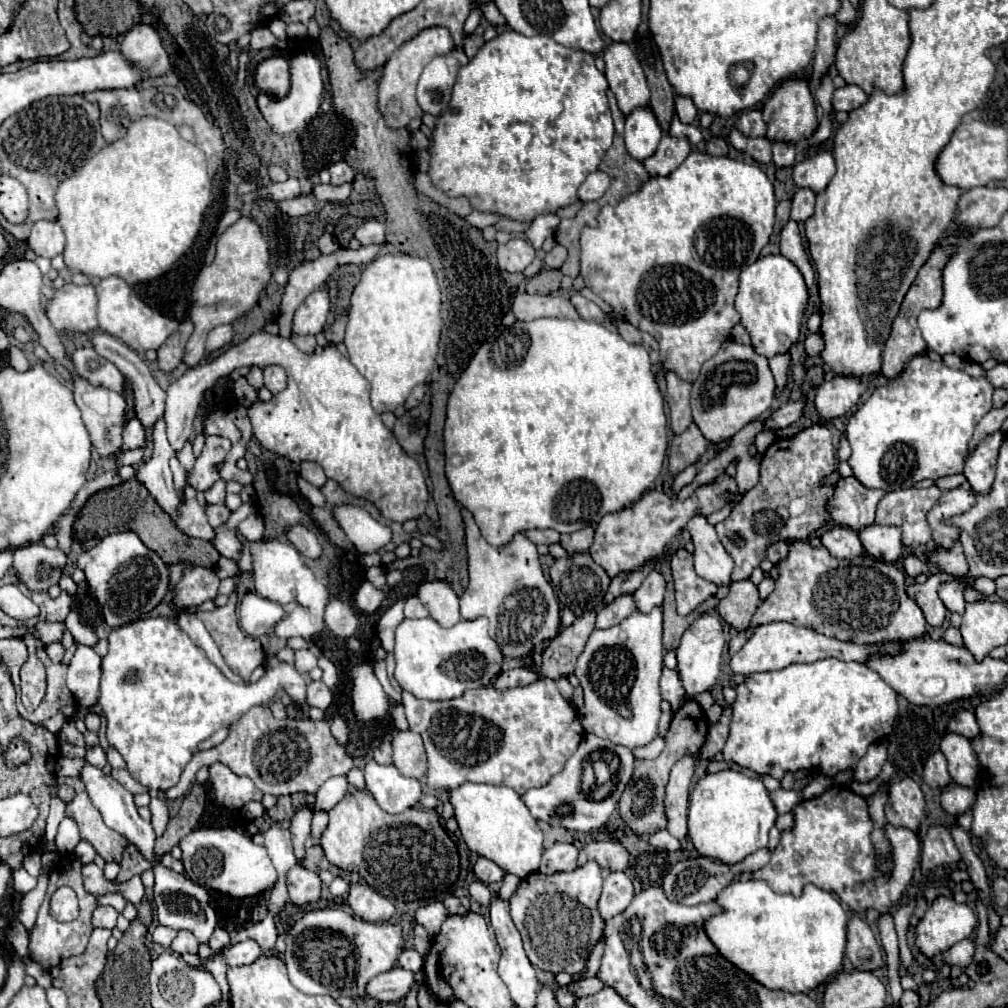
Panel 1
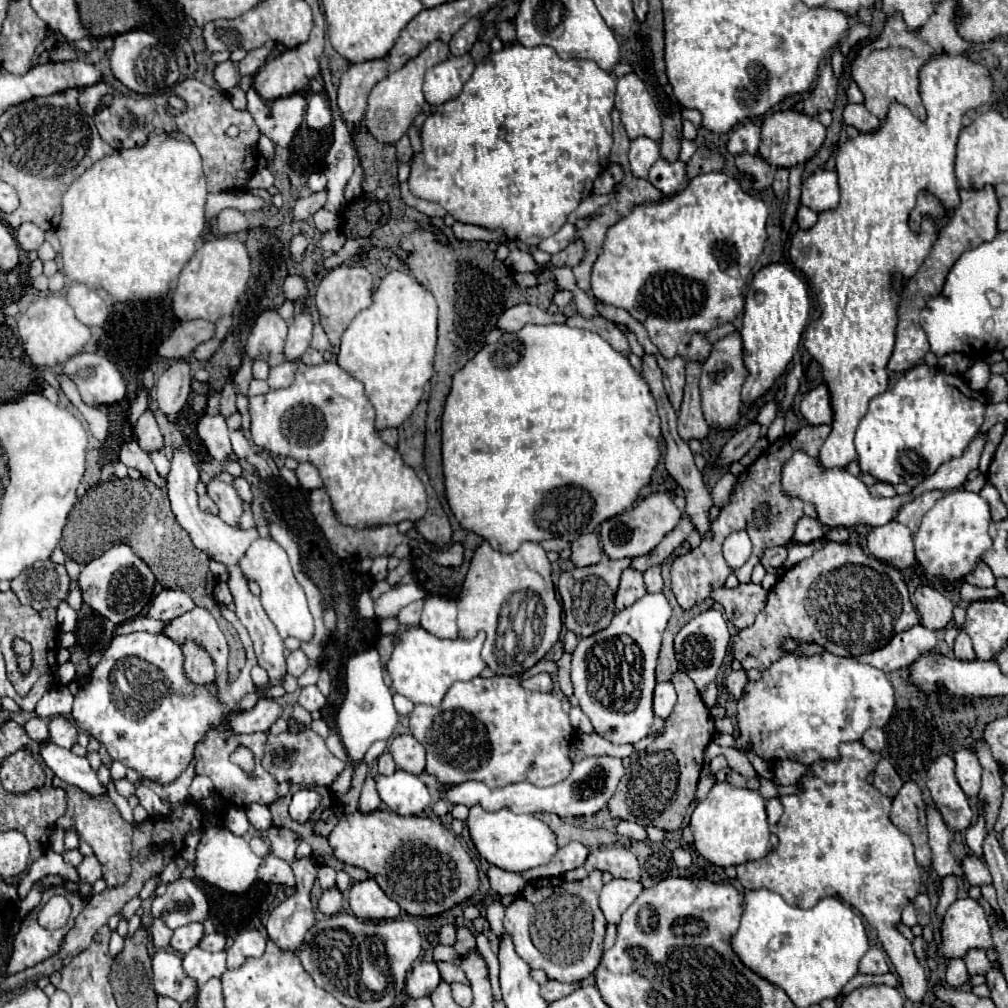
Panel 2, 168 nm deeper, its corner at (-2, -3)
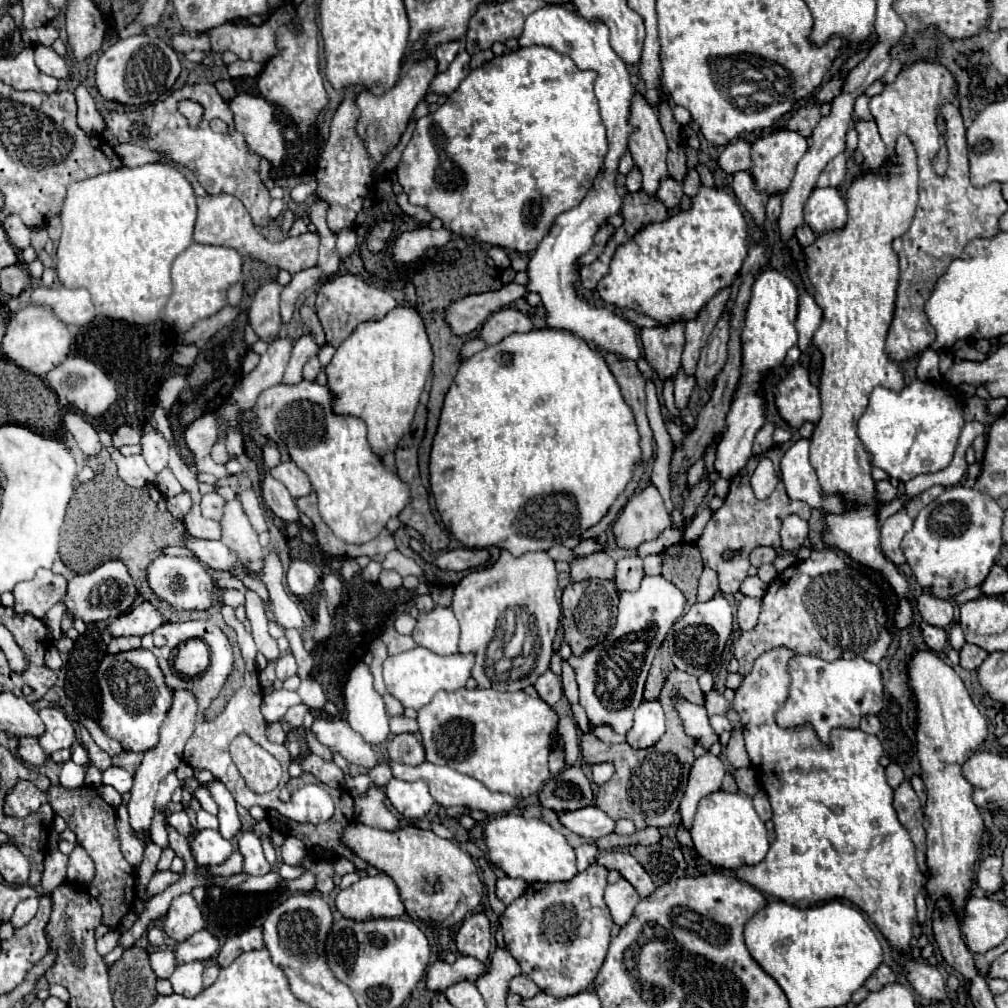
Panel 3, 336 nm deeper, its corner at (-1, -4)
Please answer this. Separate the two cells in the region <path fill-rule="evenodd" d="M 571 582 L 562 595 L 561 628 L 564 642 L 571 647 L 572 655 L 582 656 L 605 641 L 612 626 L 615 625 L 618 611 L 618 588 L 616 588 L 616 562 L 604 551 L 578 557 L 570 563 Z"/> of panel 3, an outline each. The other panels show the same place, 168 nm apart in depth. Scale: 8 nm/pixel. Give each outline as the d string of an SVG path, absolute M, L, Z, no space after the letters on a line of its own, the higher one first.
M604 551L578 557L570 563L570 575L573 582L590 579L615 581L616 562Z
M609 580L571 581L562 594L560 623L564 630L564 642L571 647L572 655L582 656L596 644L602 644L615 625L619 601L618 588L614 581Z

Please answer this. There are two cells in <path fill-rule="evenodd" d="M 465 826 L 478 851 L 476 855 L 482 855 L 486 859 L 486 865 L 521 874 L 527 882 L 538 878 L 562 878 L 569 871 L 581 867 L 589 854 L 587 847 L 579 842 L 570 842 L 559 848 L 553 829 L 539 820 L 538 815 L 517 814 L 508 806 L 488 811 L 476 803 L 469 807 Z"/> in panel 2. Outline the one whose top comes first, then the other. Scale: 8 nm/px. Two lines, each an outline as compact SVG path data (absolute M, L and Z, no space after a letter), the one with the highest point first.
M479 803L469 807L465 826L470 831L470 838L478 857L486 859L486 865L494 865L508 872L521 874L550 862L558 851L556 834L553 829L539 820L538 815L517 814L510 807L496 811L484 810Z
M570 842L558 851L550 862L521 873L527 882L538 878L562 878L569 871L581 867L588 857L589 850L583 843Z

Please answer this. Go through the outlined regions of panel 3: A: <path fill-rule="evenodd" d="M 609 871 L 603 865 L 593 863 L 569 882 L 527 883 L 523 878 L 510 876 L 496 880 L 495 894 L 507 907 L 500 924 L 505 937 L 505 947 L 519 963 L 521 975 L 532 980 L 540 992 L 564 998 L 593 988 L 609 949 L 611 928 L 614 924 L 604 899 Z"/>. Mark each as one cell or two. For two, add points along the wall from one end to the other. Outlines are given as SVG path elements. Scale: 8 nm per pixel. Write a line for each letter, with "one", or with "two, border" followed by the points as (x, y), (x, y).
A: two, border (528, 883), (524, 890), (506, 906)

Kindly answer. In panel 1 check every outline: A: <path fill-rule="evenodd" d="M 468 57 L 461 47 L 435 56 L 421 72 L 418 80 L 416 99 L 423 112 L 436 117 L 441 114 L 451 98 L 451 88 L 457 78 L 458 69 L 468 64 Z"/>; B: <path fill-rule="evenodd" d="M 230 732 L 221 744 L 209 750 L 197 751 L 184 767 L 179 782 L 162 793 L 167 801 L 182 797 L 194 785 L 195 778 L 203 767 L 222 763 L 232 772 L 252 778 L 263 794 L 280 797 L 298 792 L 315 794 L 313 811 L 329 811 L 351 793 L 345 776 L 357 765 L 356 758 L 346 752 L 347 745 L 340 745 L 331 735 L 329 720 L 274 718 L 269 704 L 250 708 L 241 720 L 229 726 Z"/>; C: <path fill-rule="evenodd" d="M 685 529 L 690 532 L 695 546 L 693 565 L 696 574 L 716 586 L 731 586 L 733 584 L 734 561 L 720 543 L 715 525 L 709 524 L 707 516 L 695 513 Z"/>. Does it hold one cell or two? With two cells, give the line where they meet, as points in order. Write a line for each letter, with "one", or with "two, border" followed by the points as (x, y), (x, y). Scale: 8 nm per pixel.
A: one
B: two, border (344, 775), (332, 775), (315, 793)
C: one

